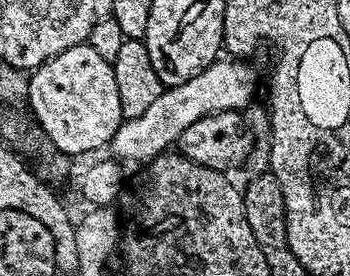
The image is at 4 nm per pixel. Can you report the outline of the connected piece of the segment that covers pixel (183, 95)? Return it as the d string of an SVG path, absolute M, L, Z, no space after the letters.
M215 61L185 84L162 89L158 99L142 116L122 121L110 142L110 153L112 151L111 154L123 162L131 160L145 164L170 149L182 132L203 116L217 114L219 111L239 112L246 109L253 102L251 100L257 86L257 74L249 65L243 63L246 61L229 61L233 62Z

